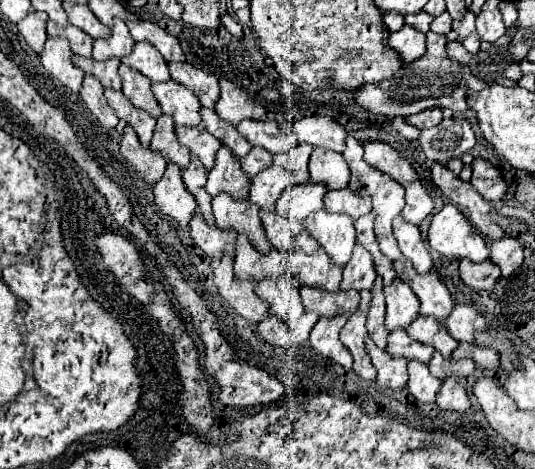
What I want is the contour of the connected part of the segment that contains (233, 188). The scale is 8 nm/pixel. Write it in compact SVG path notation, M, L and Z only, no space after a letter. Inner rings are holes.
M222 144L222 148L216 152L214 168L208 172L208 184L206 192L210 196L216 196L218 192L226 192L234 198L248 198L250 190L250 178L242 170L240 162L232 158L232 150Z

